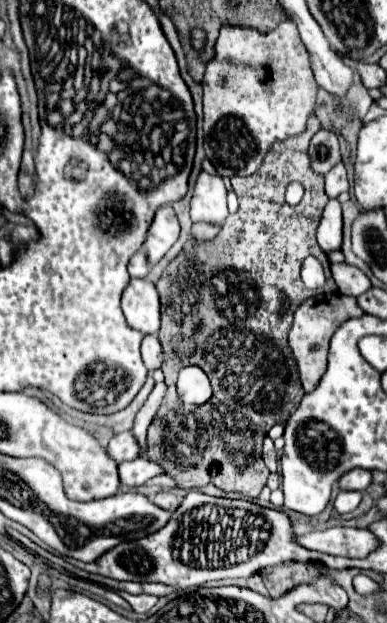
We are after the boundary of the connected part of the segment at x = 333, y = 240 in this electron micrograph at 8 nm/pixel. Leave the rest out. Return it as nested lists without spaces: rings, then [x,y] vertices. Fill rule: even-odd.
[[[330,200],[324,208],[318,232],[316,232],[320,248],[328,254],[340,250],[342,246],[342,210],[338,200]]]

